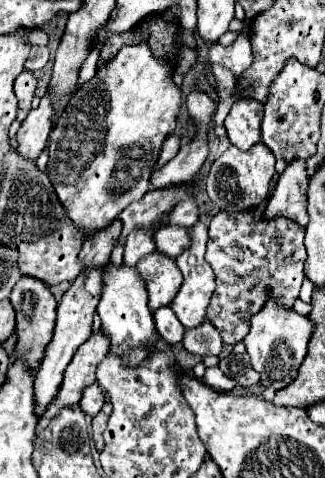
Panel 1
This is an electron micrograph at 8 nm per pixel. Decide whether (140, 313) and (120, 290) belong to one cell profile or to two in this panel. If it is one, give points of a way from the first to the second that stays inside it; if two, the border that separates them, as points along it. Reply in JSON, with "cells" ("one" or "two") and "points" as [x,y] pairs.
{"cells":"one","points":[[130,300]]}

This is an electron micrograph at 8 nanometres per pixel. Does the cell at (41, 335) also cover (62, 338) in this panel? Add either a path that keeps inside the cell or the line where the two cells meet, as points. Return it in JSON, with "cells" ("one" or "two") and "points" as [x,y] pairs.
{"cells":"two","points":[[34,374],[37,374],[40,364],[43,362],[45,349],[53,338],[58,305]]}

